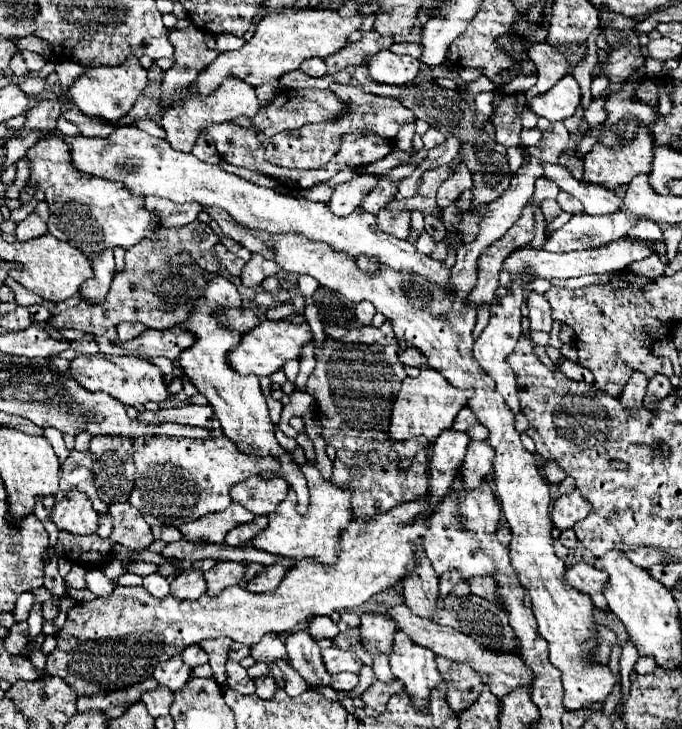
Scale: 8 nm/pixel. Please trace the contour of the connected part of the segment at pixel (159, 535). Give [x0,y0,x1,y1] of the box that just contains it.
[152,526,182,542]

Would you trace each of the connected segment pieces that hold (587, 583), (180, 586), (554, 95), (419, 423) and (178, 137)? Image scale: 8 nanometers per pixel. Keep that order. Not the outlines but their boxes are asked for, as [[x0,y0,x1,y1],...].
[[566,562,608,610],[170,570,206,600],[528,76,580,122],[388,370,470,442],[160,78,260,154]]

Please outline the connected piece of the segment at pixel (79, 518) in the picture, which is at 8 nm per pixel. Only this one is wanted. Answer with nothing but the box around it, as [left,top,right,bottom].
[52,490,98,534]

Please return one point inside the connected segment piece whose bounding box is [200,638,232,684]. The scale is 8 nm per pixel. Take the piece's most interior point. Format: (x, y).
(217, 649)

